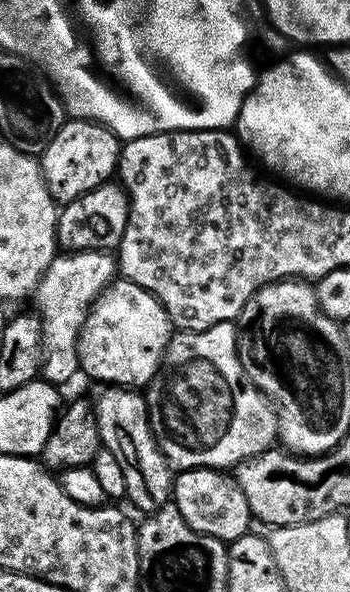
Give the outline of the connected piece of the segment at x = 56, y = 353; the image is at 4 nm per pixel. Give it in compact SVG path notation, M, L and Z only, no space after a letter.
M103 250L56 255L35 287L34 311L38 315L39 327L43 332L41 376L48 384L63 386L66 380L74 378L75 372L77 376L80 371L77 354L79 331L92 304L117 272L116 261L112 257L110 260L107 255Z

